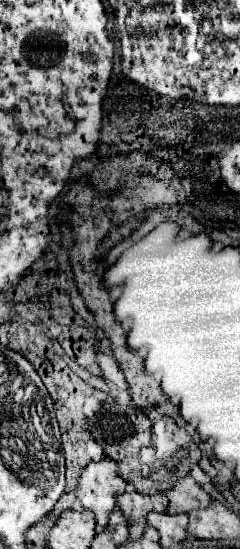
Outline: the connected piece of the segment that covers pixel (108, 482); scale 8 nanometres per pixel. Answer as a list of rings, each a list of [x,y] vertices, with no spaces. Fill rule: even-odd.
[[[102,459],[92,461],[84,467],[76,497],[84,509],[90,509],[96,517],[96,523],[104,527],[108,523],[108,513],[116,507],[114,495],[124,493],[126,481],[116,471],[116,461]]]

